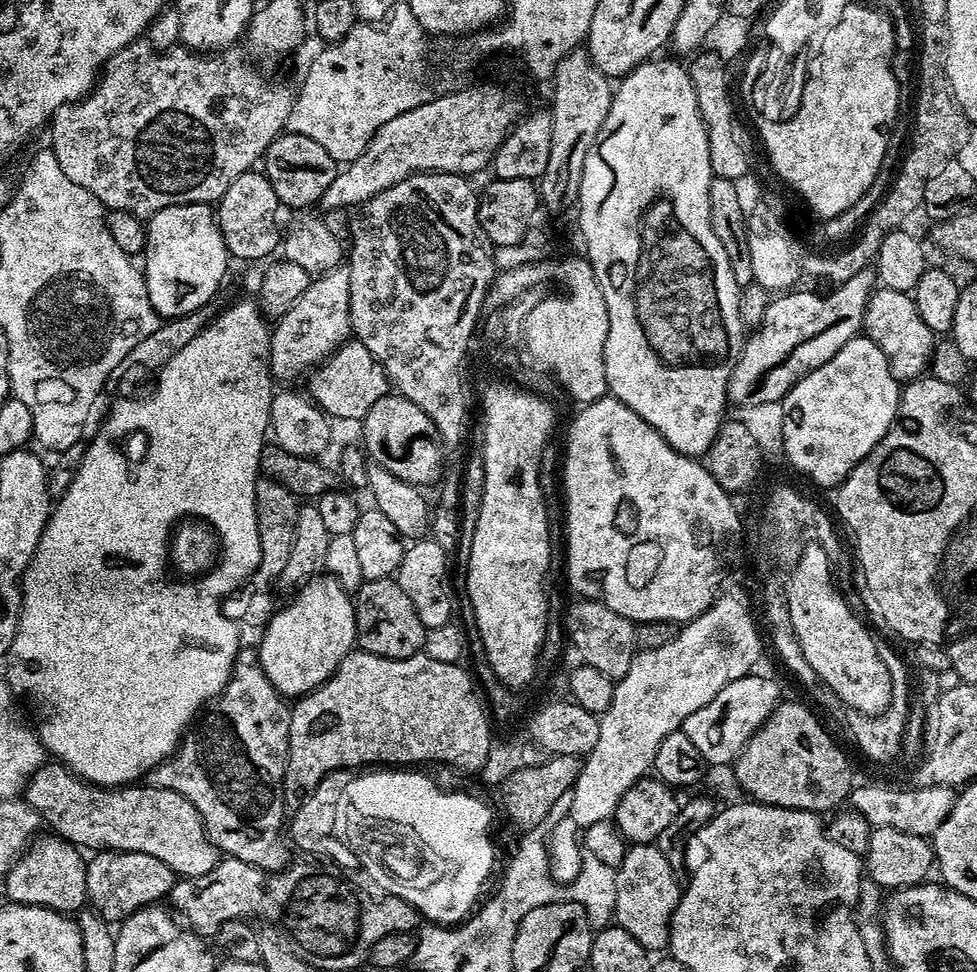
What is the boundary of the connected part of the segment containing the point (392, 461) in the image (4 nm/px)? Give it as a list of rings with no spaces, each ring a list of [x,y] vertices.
[[[389,394],[378,398],[374,406],[364,416],[364,441],[362,447],[370,457],[371,463],[390,470],[392,476],[402,478],[417,486],[435,485],[445,471],[444,451],[446,445],[434,422],[414,402],[405,396]]]

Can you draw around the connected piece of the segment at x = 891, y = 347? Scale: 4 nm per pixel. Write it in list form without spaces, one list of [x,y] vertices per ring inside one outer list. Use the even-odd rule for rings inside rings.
[[[877,287],[864,311],[862,332],[879,346],[882,354],[886,354],[890,374],[896,381],[917,380],[929,371],[932,351],[938,340],[930,330],[930,326],[922,322],[918,306],[914,306],[909,293]]]

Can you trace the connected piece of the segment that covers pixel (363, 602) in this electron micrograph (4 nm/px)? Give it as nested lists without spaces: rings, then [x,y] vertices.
[[[399,579],[364,580],[355,589],[354,603],[356,648],[359,651],[391,660],[401,660],[423,653],[426,630],[422,626],[422,618],[418,618],[418,610],[414,610],[414,602],[406,598],[406,590],[402,590]]]

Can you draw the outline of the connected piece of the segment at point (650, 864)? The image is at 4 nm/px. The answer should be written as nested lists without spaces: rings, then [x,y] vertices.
[[[655,843],[632,844],[616,868],[615,923],[650,954],[663,953],[668,947],[668,928],[682,891],[681,881],[676,881],[676,872]]]

